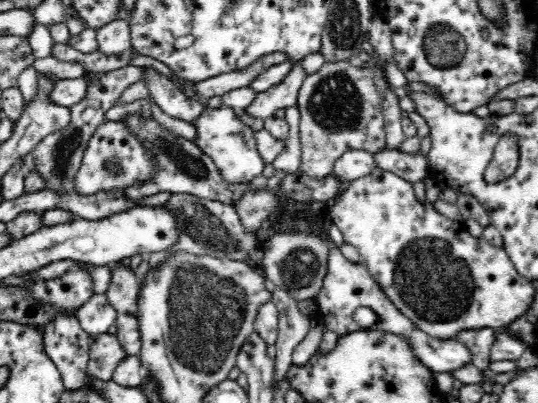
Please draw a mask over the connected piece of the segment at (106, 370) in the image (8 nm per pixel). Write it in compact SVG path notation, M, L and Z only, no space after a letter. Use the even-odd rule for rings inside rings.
M106 332L98 335L90 348L90 362L87 366L89 380L109 381L118 363L127 356L126 350L118 341L117 334Z

